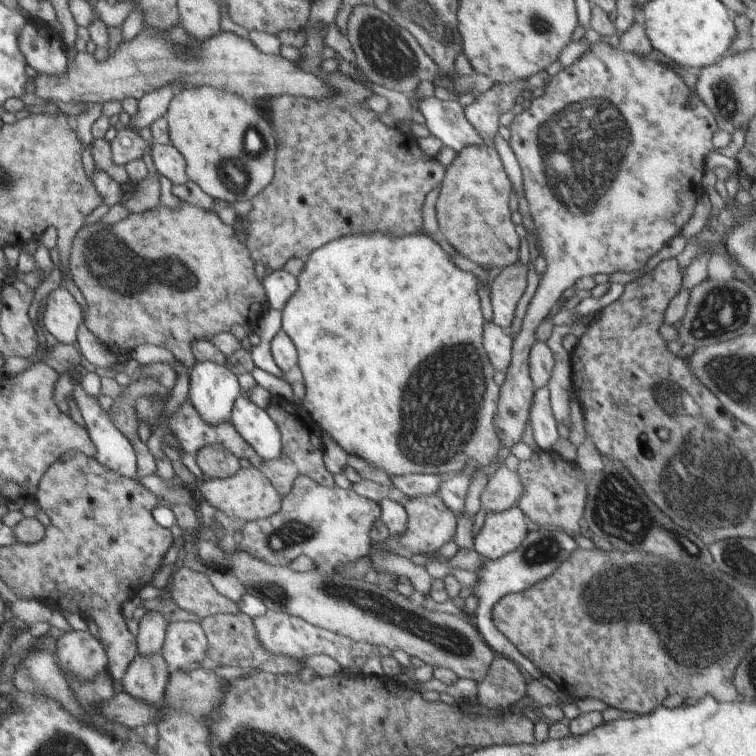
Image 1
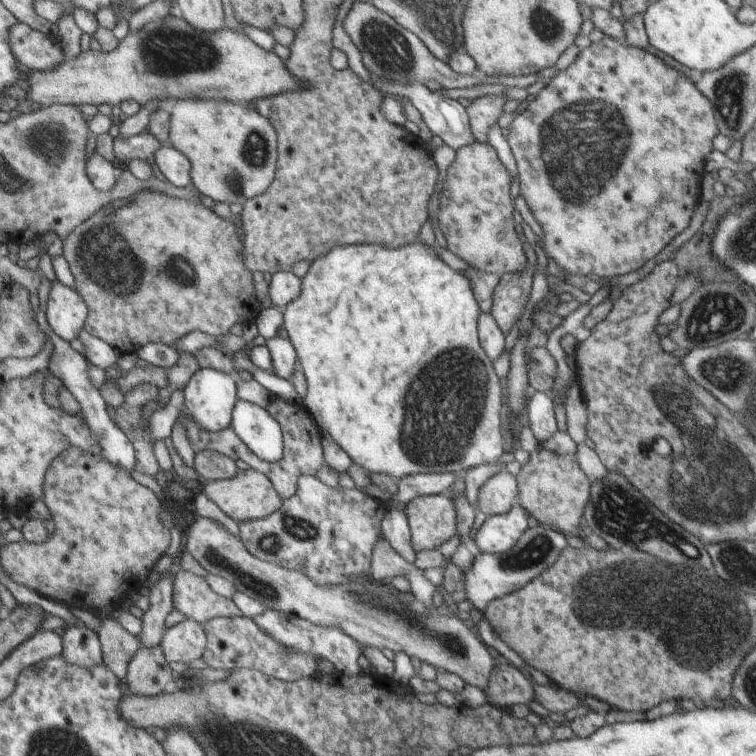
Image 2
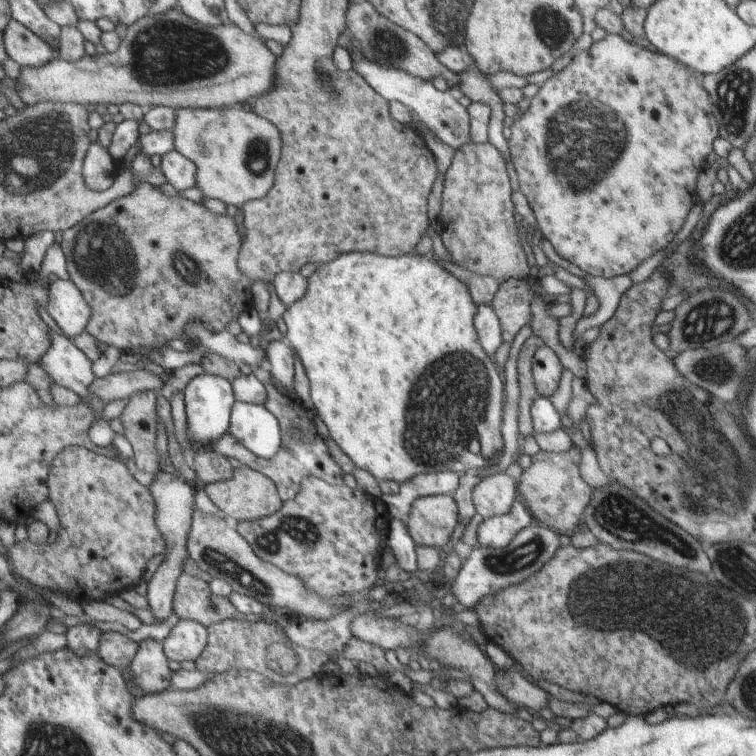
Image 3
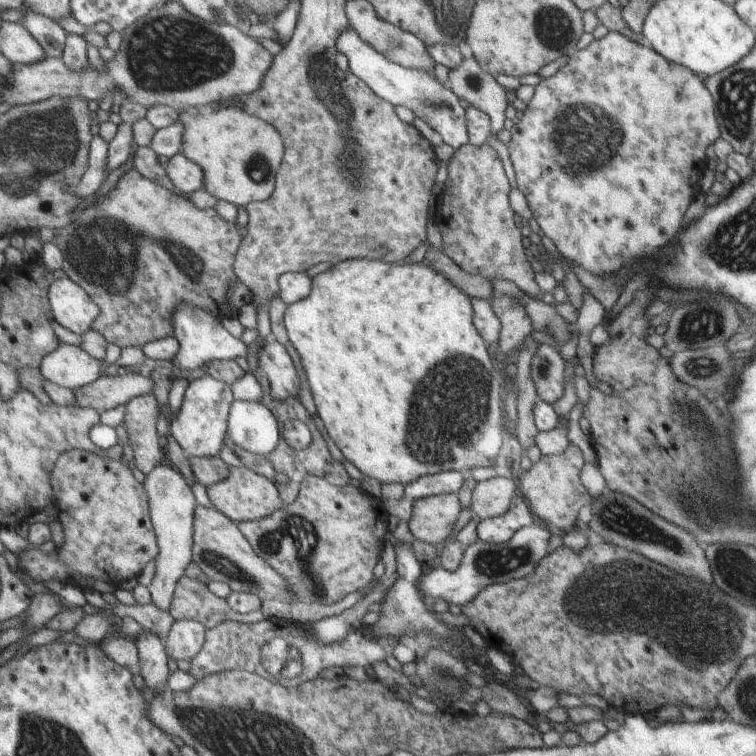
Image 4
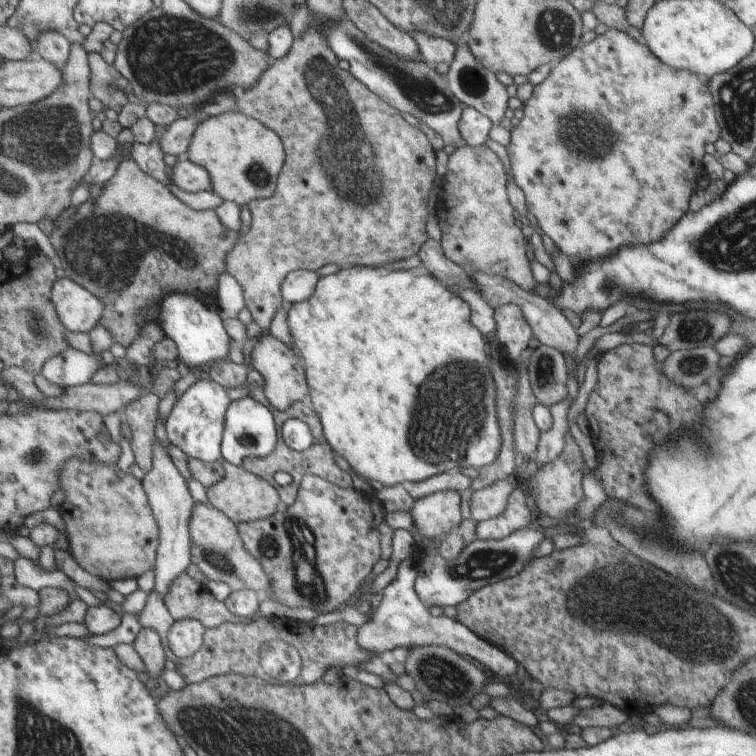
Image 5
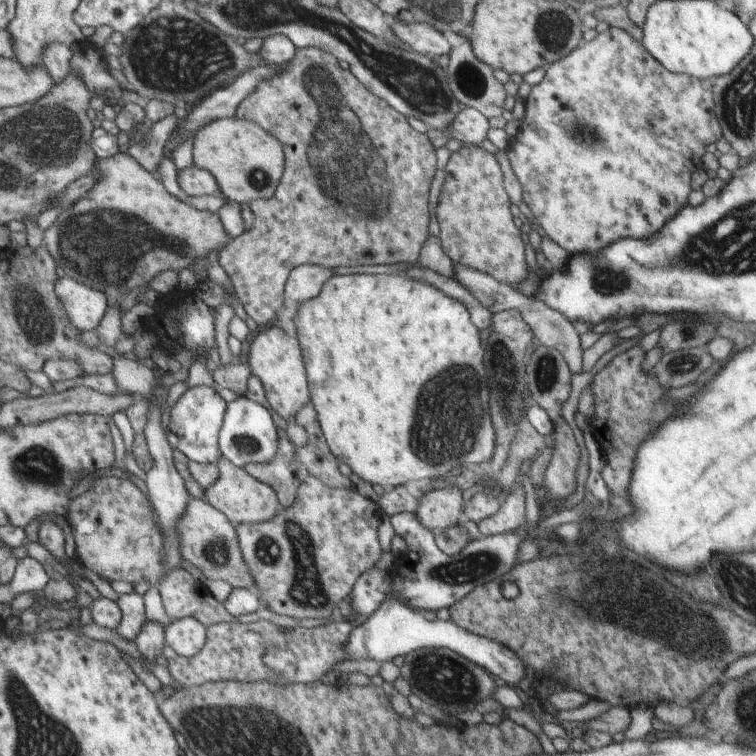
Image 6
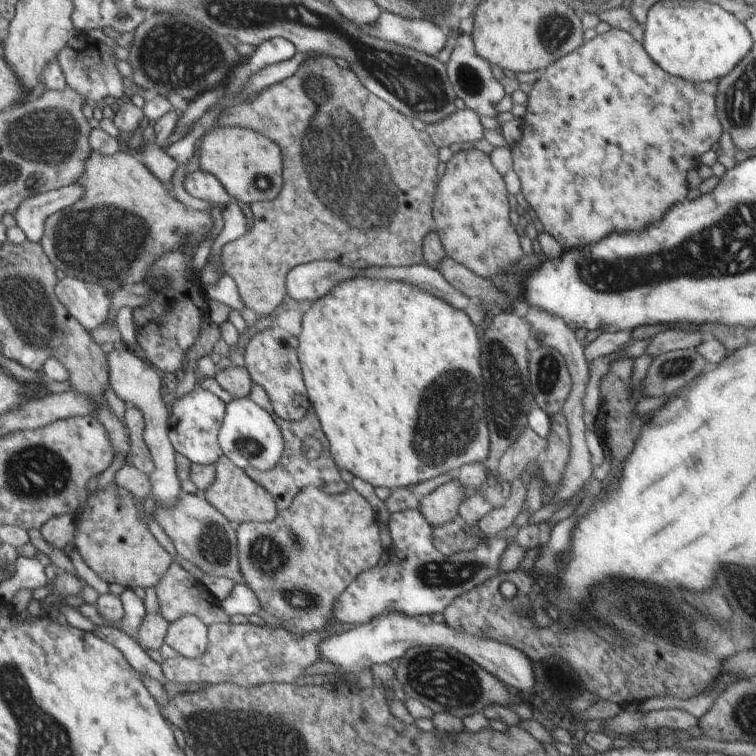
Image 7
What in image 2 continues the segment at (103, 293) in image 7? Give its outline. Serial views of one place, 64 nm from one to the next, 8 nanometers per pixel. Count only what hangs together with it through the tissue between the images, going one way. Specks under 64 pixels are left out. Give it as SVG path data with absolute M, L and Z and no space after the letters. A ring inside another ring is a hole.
M59 281L52 283L45 312L50 328L66 342L79 336L90 317L90 307L84 296Z

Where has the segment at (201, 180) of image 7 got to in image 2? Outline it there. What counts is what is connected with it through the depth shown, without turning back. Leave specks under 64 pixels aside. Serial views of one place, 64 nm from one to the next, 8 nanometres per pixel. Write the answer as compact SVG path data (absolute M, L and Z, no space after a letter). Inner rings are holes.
M164 145L154 154L154 160L160 172L174 186L185 188L192 184L190 160L174 147Z

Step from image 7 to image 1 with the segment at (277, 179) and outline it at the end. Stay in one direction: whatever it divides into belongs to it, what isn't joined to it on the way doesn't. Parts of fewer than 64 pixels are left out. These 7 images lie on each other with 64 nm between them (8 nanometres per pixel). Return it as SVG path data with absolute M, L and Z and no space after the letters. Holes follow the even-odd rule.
M210 86L182 88L173 97L165 114L171 145L186 160L187 178L193 180L209 196L232 203L236 201L232 192L248 192L242 196L251 198L260 194L270 182L275 171L276 137L273 125L261 109L252 106L238 94L216 90Z

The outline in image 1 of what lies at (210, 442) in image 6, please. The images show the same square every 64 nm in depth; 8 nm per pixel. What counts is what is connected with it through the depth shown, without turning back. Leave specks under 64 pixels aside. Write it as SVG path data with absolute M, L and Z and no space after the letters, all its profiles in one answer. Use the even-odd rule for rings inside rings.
M198 362L189 376L187 401L210 426L231 422L236 399L242 394L238 377L226 365L216 362Z

